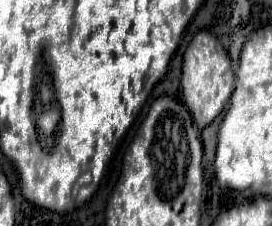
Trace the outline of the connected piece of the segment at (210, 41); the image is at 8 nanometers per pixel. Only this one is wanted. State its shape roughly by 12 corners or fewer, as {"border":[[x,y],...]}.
{"border":[[198,30],[182,60],[182,98],[200,128],[234,92],[228,52]]}

